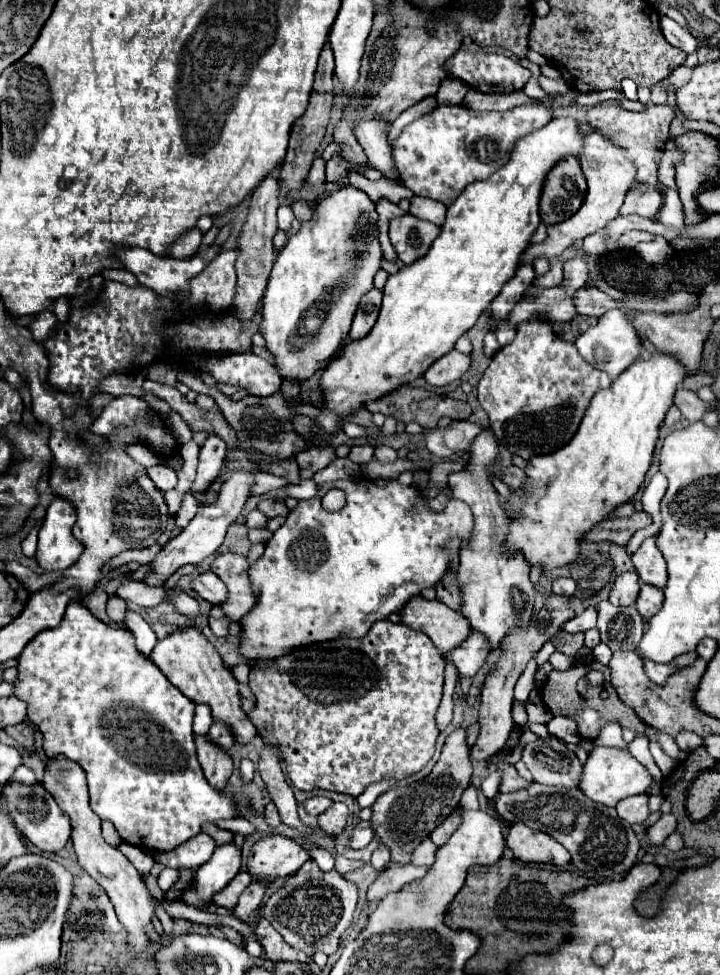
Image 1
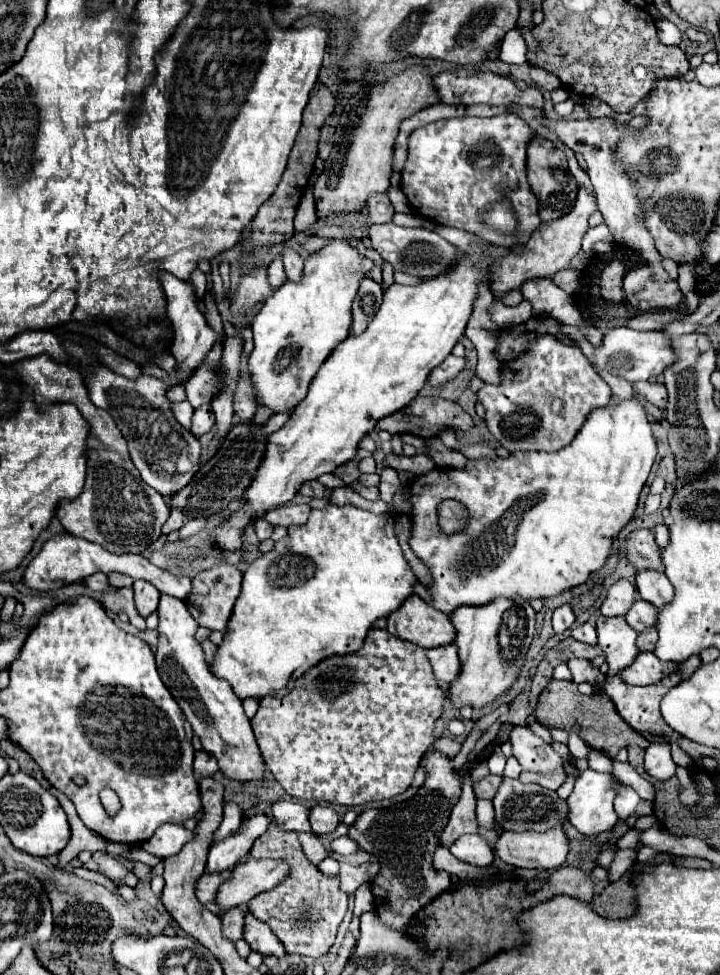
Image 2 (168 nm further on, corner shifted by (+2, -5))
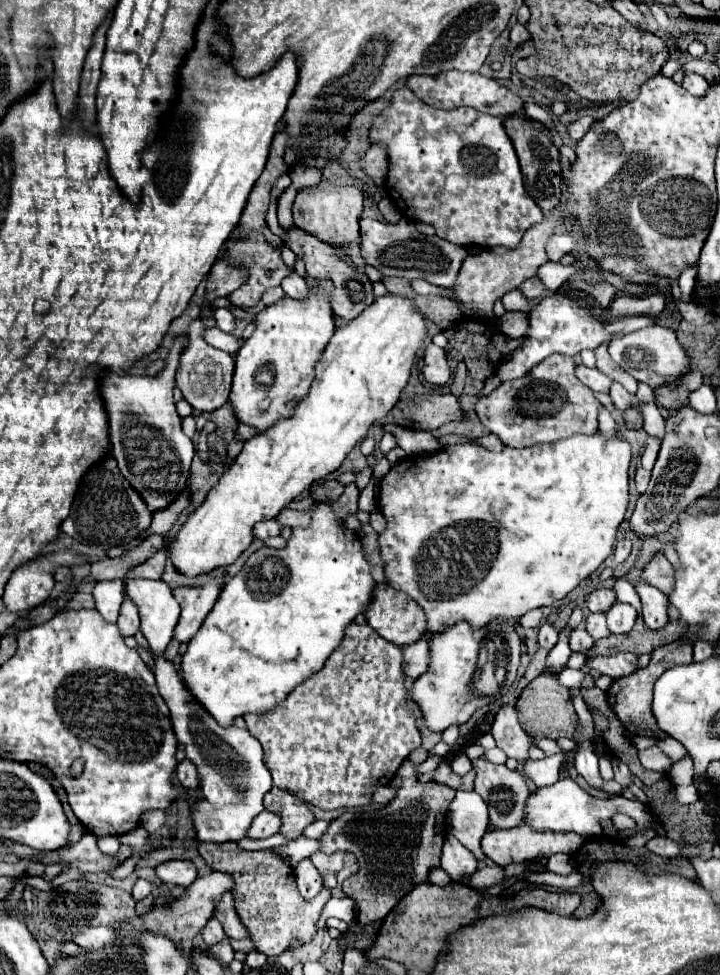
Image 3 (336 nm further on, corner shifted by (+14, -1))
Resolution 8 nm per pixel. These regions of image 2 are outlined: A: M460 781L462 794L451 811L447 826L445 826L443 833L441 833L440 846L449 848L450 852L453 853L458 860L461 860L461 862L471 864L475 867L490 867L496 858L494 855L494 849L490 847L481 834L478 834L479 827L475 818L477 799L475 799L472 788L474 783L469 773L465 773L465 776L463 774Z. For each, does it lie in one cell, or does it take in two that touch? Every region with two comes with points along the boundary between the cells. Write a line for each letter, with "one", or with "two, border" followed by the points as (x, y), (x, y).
A: two, border (477, 833), (464, 833), (449, 847)

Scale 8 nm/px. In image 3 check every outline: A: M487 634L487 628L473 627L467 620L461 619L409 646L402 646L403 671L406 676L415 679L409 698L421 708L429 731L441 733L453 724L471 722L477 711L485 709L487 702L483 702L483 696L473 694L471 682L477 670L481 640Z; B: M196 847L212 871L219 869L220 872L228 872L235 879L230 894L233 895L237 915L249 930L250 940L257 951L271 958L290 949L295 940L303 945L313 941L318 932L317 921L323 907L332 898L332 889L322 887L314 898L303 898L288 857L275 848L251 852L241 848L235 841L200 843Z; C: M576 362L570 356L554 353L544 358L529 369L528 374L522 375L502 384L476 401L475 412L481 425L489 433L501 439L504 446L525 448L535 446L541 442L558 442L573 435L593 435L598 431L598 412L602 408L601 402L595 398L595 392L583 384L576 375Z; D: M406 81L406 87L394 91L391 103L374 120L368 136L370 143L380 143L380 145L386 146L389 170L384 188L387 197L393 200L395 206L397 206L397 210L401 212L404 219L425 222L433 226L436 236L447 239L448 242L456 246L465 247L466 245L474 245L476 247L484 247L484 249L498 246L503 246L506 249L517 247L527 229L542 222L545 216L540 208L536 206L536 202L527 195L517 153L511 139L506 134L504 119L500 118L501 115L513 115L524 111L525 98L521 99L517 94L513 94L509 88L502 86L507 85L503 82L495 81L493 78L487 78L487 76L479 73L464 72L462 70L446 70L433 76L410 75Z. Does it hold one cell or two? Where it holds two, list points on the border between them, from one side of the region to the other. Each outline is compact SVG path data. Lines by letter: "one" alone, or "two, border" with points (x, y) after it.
A: two, border (429, 636), (428, 666), (415, 679)
B: one
C: one
D: two, border (405, 87), (422, 101), (440, 109), (468, 105), (499, 117)

